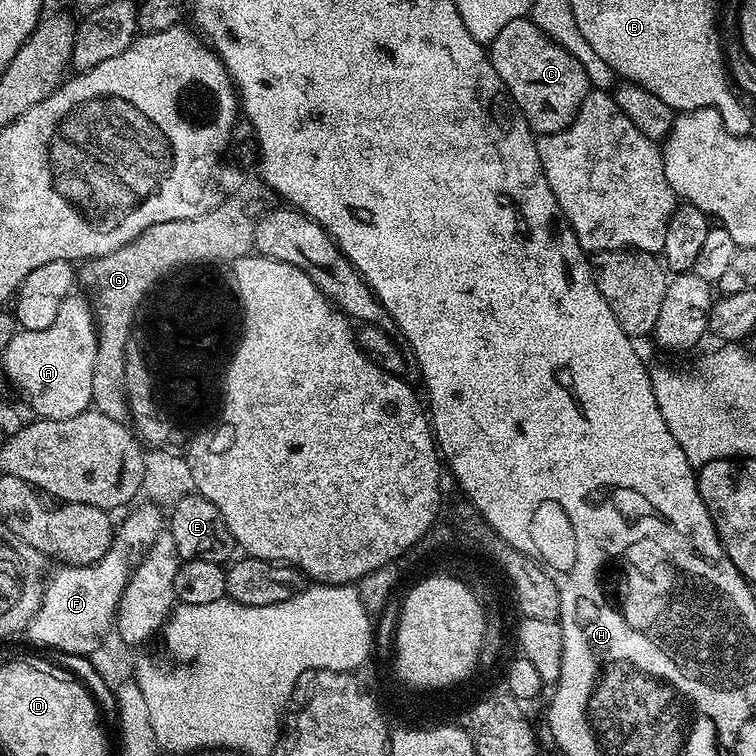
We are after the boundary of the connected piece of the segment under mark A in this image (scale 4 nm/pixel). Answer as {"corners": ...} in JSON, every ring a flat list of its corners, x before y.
{"corners":[[71,294,61,302,58,306,57,318,51,322,50,326,42,330,18,330,14,334,14,338,10,338,10,342,2,349,4,356,4,372,24,391,24,396,28,399,28,404,33,408,37,417,46,420,61,420,62,418,74,418,74,414,82,414,92,408,92,387,94,386,94,358,96,357,96,317,94,309,87,299,84,300,78,294]]}

